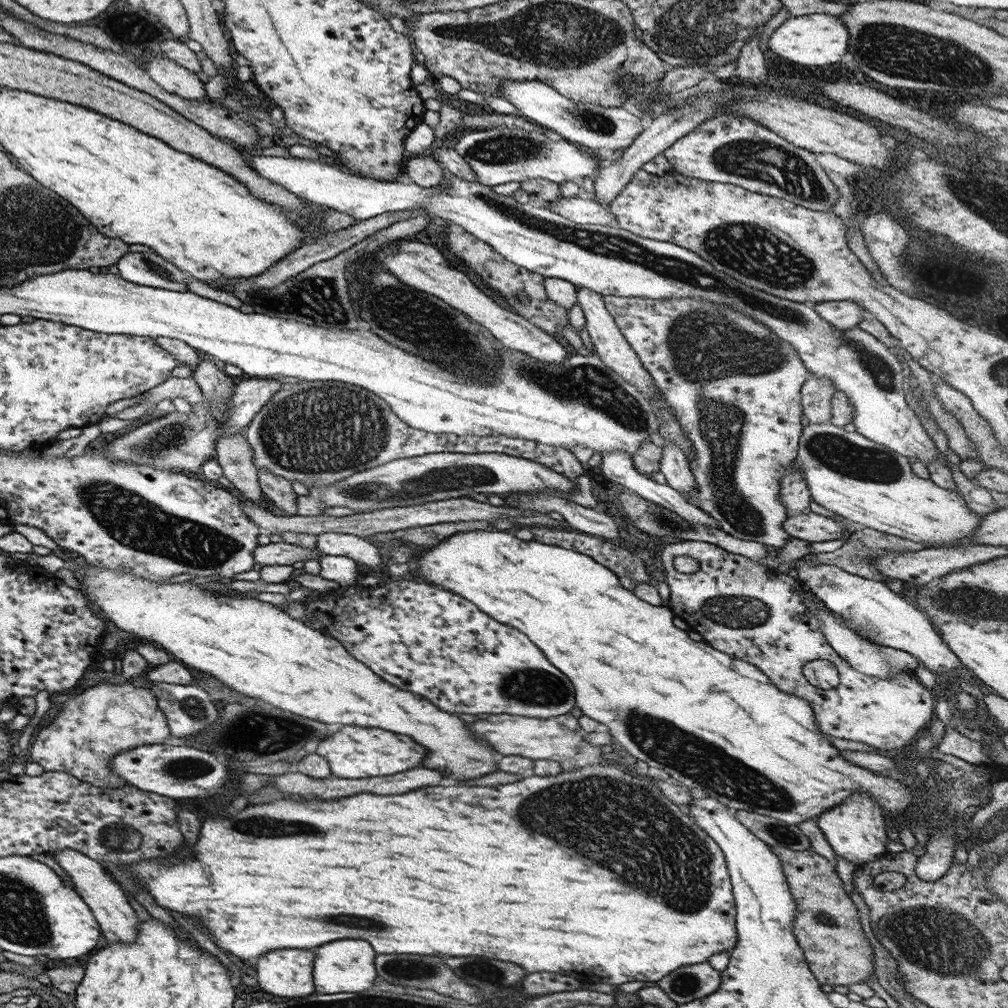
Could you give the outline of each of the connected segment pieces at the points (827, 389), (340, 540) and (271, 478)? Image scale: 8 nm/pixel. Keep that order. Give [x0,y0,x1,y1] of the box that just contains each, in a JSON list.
[[801,376,834,424],[316,532,384,570],[257,469,298,516]]

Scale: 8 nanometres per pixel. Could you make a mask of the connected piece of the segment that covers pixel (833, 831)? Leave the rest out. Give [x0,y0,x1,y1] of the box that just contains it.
[816,790,889,868]

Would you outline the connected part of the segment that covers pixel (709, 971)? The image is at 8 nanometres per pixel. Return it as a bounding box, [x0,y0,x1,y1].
[658,962,722,1005]

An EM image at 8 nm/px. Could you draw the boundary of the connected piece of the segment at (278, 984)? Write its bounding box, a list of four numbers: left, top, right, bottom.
[255,950,314,999]

